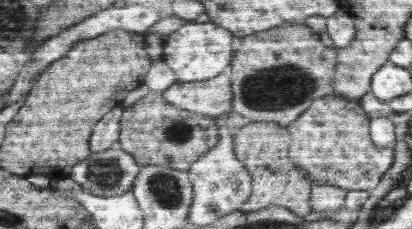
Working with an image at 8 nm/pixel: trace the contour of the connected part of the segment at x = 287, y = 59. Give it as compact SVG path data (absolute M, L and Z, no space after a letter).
M282 23L236 39L235 56L228 68L233 91L232 110L254 121L276 122L287 127L316 98L332 94L338 48L325 46L312 27L304 23Z

